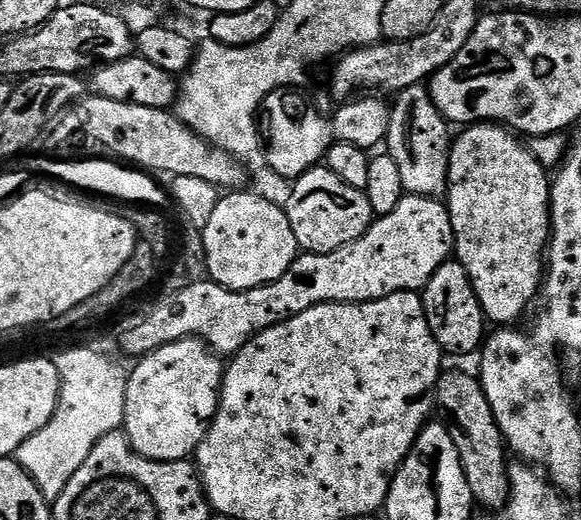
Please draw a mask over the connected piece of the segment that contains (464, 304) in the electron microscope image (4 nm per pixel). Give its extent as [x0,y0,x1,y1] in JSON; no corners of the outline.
[421,260,485,355]

